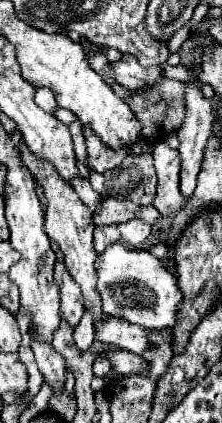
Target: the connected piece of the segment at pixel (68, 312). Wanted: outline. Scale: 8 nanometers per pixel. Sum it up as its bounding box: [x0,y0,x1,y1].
[55,262,83,328]

